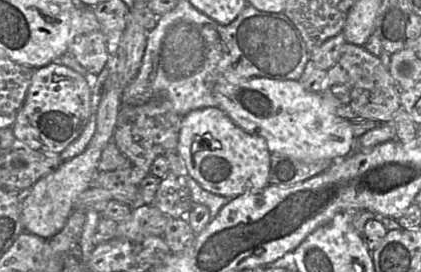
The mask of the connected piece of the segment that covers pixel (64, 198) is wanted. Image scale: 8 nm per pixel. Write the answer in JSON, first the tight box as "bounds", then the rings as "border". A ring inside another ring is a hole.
{"bounds":[22,54,122,240],"border":[[[116,54],[108,59],[109,75],[103,87],[101,102],[97,112],[96,130],[86,150],[64,161],[53,173],[39,179],[22,196],[22,224],[24,231],[49,240],[65,226],[69,215],[74,210],[78,197],[89,189],[99,173],[98,164],[104,148],[113,141],[117,118],[122,106],[121,84],[117,77]]]}

